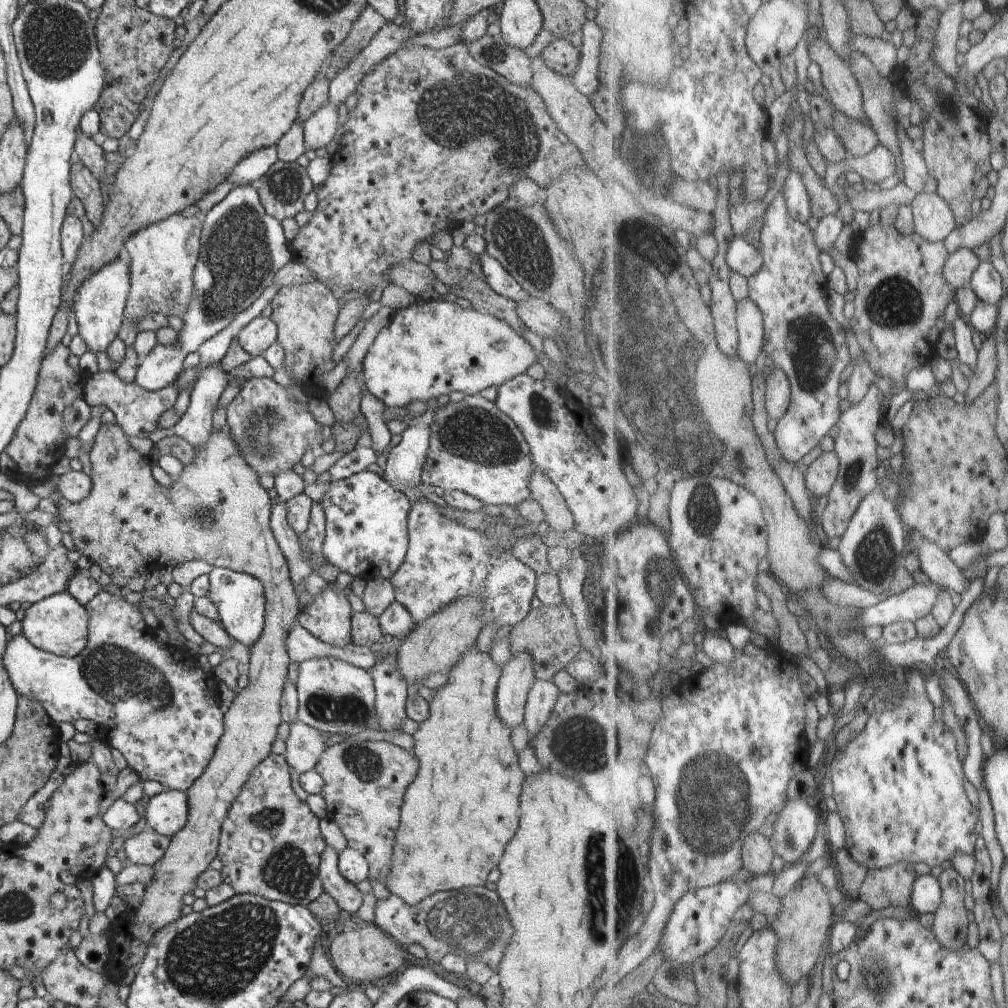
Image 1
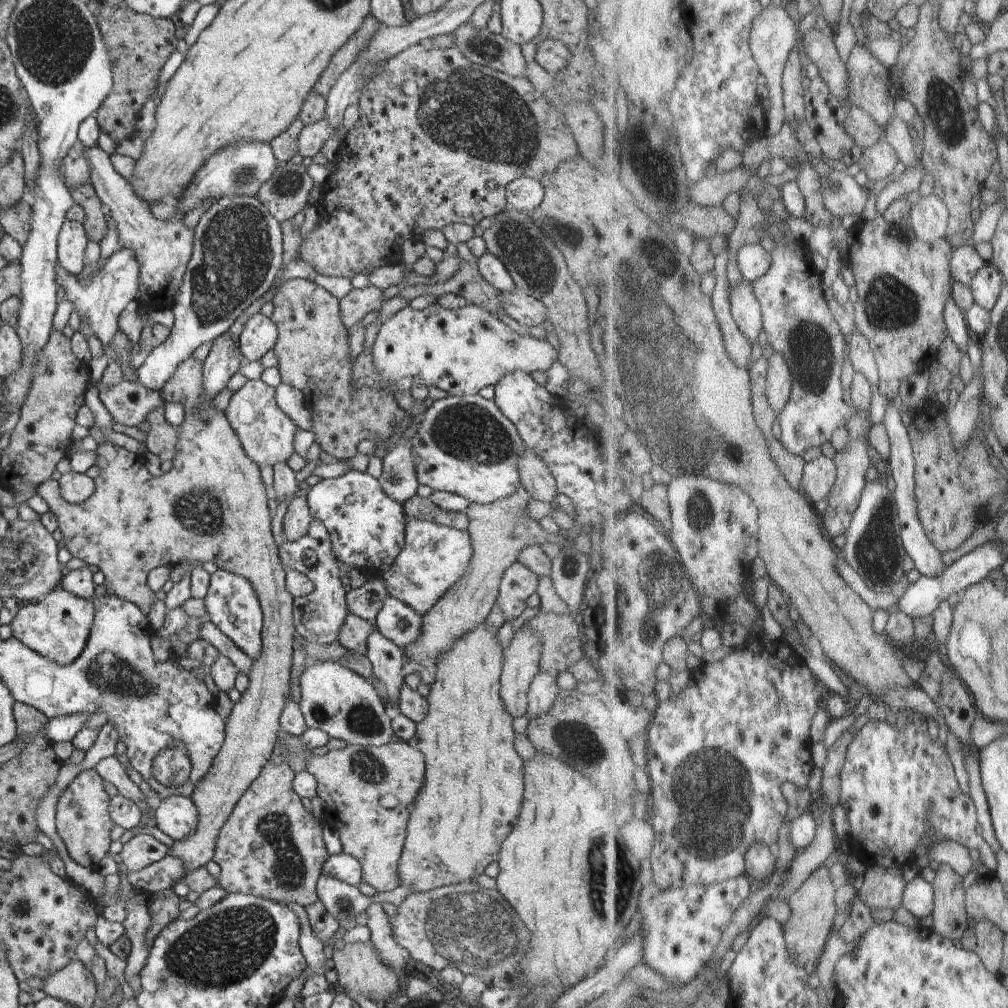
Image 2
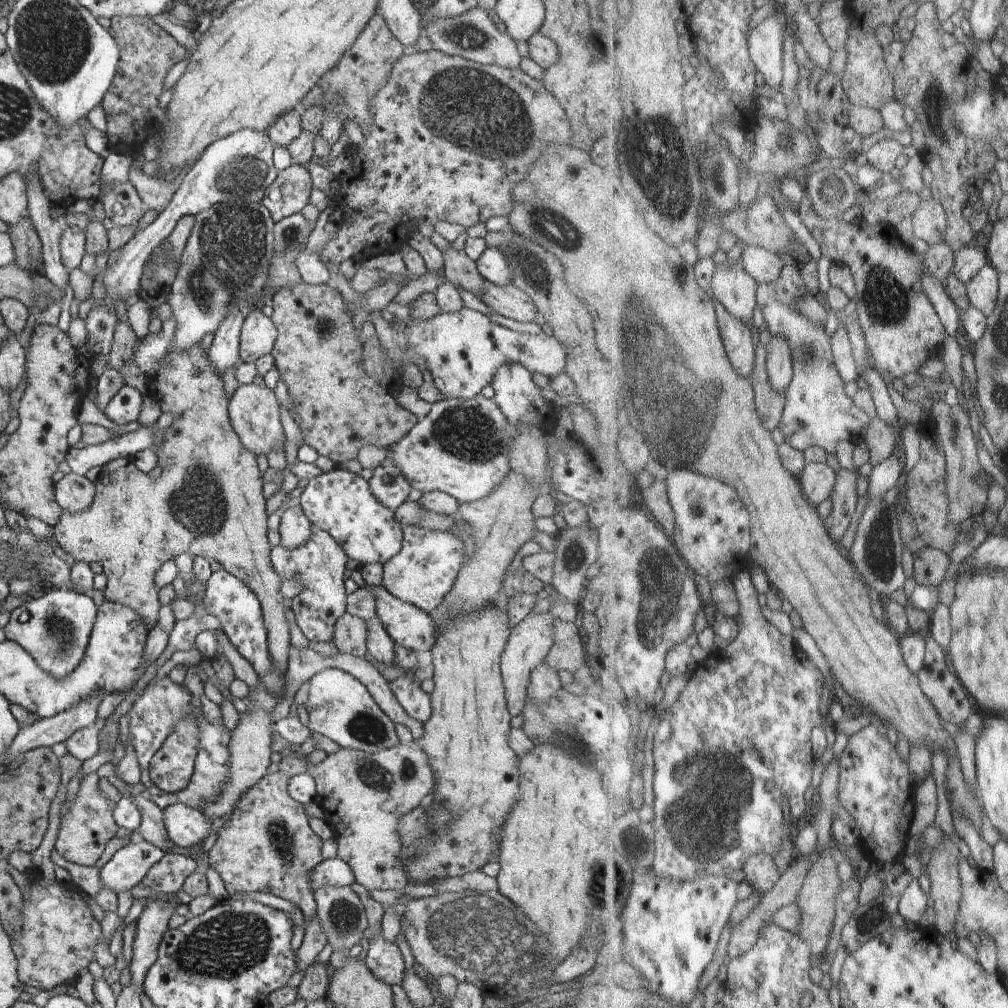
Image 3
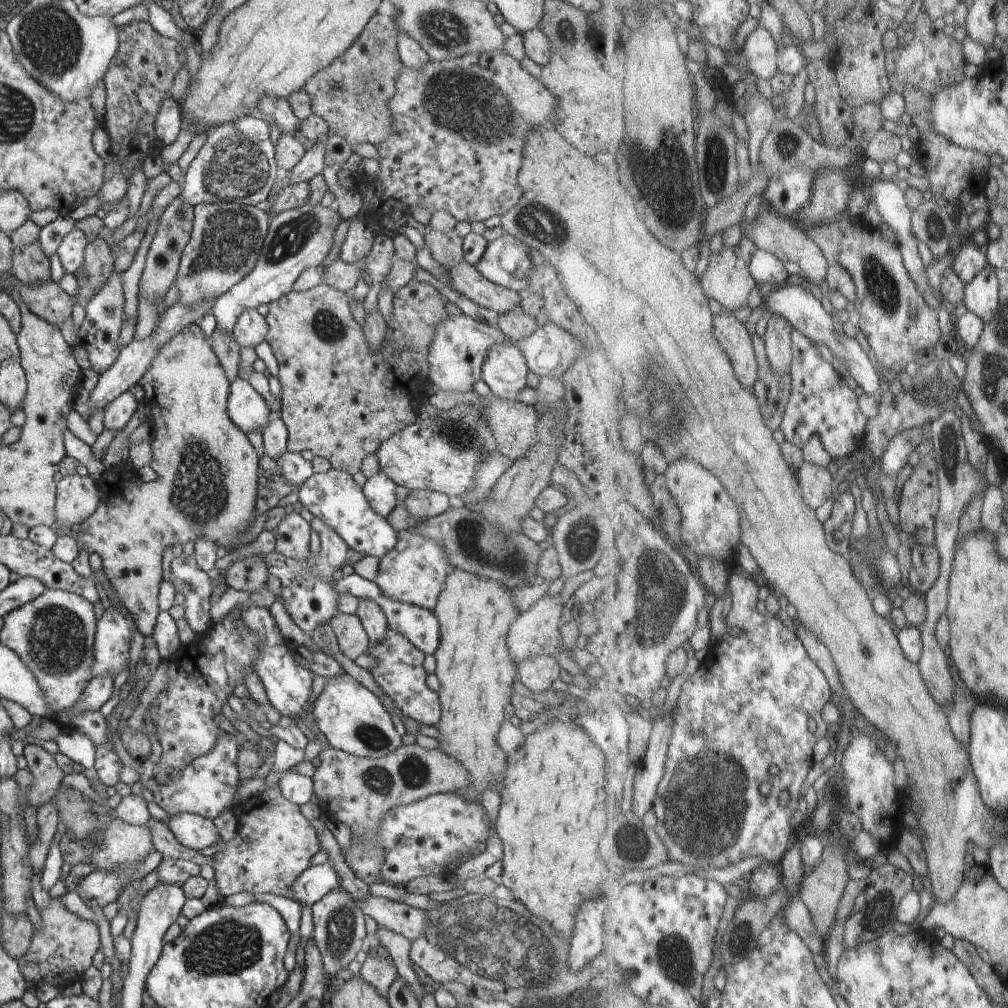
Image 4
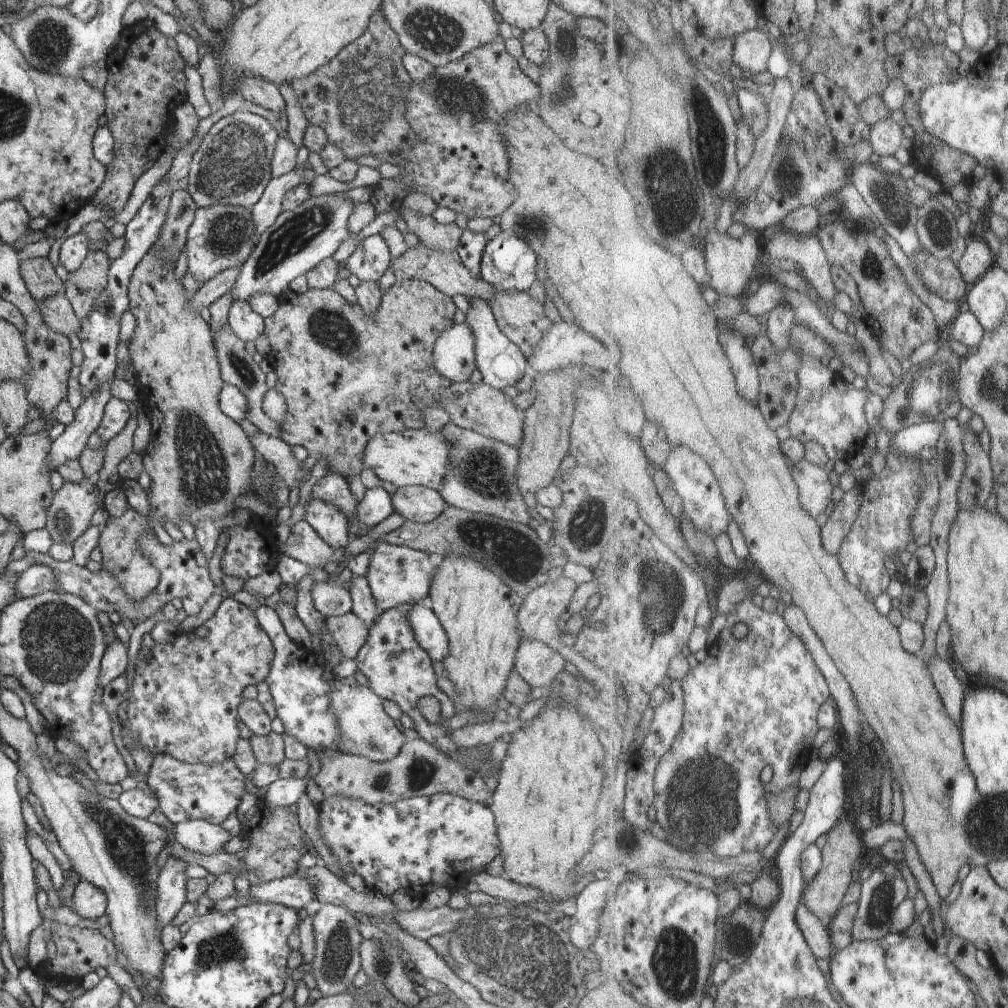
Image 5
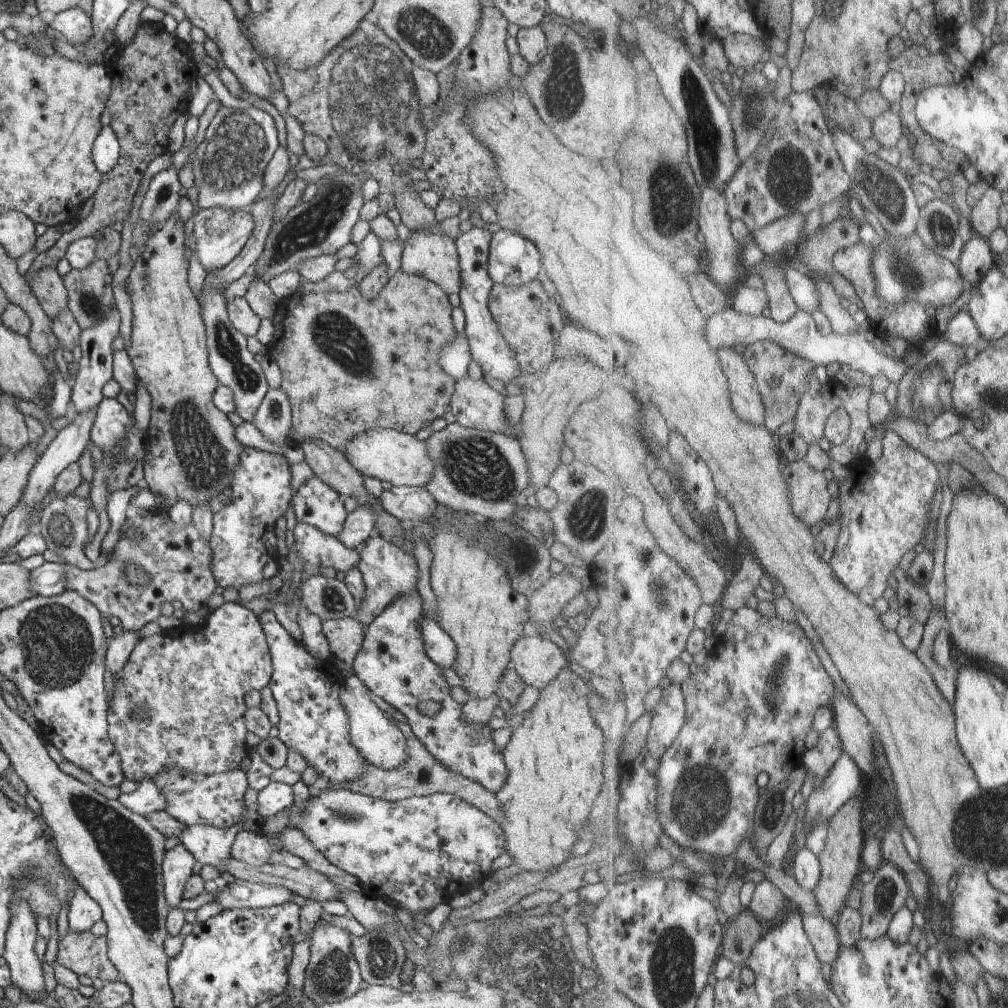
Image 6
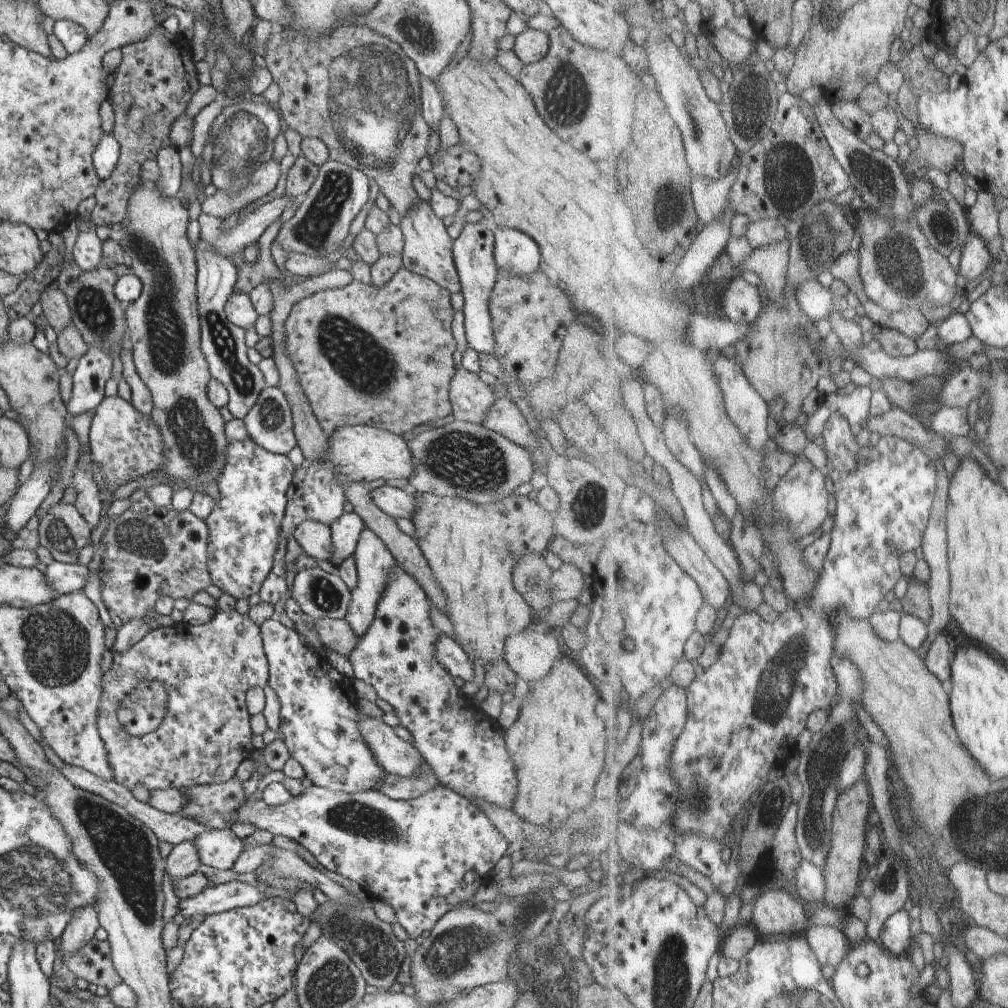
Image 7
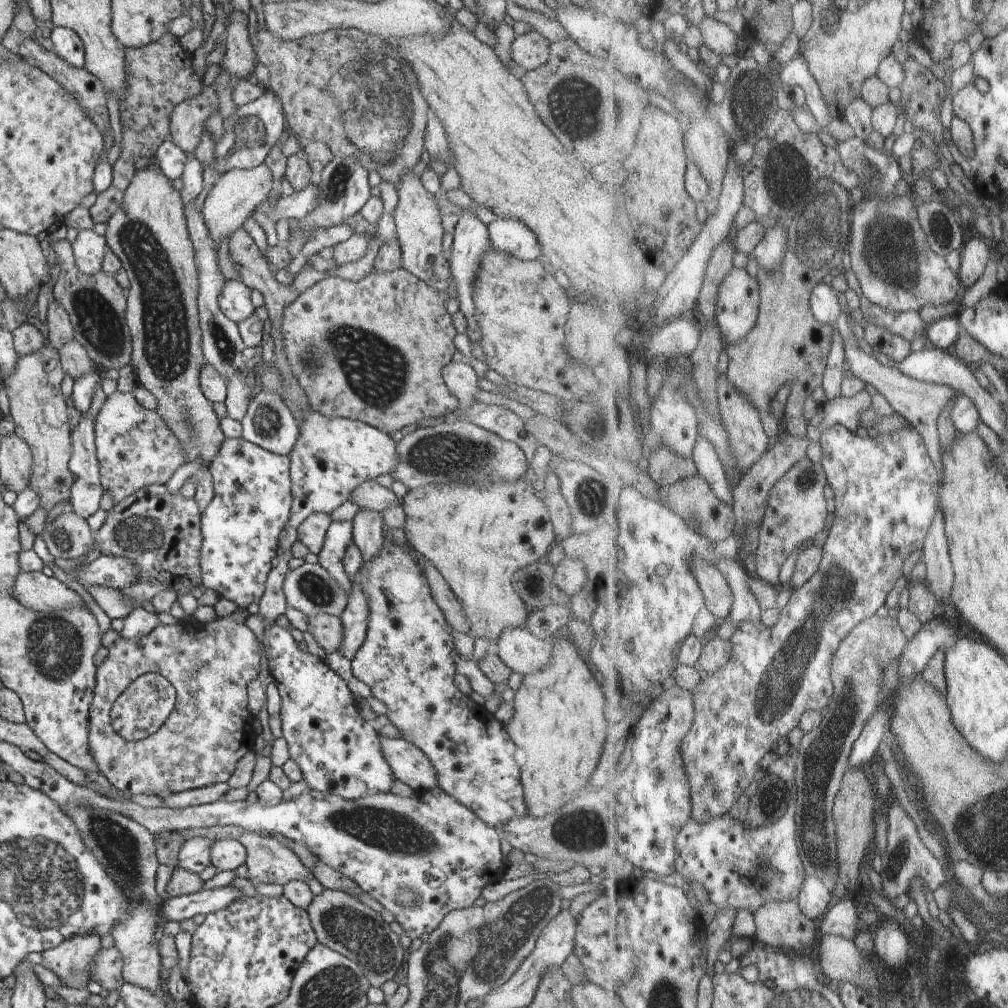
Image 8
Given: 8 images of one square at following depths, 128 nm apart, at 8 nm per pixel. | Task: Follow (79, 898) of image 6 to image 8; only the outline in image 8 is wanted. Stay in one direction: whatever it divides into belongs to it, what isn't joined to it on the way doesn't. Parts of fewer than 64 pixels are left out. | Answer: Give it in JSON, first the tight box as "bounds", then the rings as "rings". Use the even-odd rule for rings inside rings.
{"bounds":[42,932,101,988],"rings":[[[95,932],[76,934],[58,946],[43,951],[42,964],[52,970],[65,986],[81,988],[93,978],[92,963],[101,947],[101,938]]]}

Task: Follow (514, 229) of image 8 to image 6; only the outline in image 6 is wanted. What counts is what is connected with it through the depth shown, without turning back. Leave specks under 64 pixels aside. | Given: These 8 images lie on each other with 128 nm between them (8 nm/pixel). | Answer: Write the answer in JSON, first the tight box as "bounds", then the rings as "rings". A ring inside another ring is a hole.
{"bounds":[488,229,542,287],"rings":[[[509,229],[494,233],[488,252],[488,274],[494,284],[524,287],[537,279],[542,268],[538,246]]]}

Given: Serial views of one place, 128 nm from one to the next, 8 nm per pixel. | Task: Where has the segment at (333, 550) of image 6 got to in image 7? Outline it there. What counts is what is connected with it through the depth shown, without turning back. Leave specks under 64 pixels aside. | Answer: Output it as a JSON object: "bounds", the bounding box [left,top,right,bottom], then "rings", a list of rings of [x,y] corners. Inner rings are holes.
{"bounds":[294,521,332,560],"rings":[[[304,521],[294,531],[294,538],[304,550],[306,557],[312,560],[332,558],[330,527],[322,522]]]}

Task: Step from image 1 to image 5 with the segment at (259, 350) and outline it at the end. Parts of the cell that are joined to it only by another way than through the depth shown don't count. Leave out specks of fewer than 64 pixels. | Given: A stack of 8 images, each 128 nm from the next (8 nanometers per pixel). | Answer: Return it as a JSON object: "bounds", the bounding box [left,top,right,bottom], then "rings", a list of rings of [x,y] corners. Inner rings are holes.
{"bounds":[228,300,265,342],"rings":[[[238,300],[230,305],[228,324],[240,340],[254,342],[265,332],[264,319],[252,310],[249,301]]]}

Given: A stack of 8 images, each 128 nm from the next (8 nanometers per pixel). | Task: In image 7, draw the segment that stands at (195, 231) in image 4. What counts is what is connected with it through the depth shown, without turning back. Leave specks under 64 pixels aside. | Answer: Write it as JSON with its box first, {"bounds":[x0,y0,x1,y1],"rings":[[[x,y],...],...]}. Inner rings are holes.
{"bounds":[198,195,292,261],"rings":[[[283,195],[266,202],[260,207],[253,207],[245,214],[235,218],[232,228],[226,228],[226,225],[229,225],[229,223],[227,223],[227,220],[225,219],[216,218],[215,216],[210,216],[206,213],[200,213],[198,217],[201,228],[200,237],[208,244],[208,246],[210,246],[210,248],[218,250],[222,256],[226,256],[226,258],[233,261],[234,256],[242,254],[243,250],[248,245],[257,243],[264,230],[266,230],[272,222],[280,218],[280,215],[284,212],[291,200],[292,196]]]}

